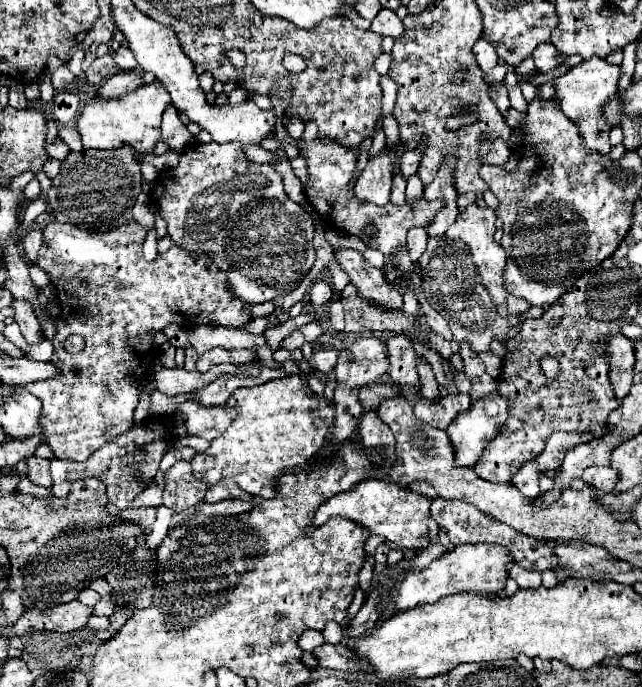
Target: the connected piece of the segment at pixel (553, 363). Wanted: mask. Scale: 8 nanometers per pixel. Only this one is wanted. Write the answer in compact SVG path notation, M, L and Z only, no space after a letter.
M544 356L544 358L540 360L540 366L542 366L542 372L544 372L548 378L556 378L558 372L560 372L560 364L558 364L558 360L552 358L552 356Z

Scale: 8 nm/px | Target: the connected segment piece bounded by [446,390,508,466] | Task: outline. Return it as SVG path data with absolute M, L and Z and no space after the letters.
M494 390L486 396L482 396L480 400L472 402L466 412L460 412L452 420L452 424L446 428L446 432L452 440L452 446L456 450L456 462L460 466L474 466L474 462L478 460L478 456L486 448L486 444L496 436L496 432L506 422L506 418L508 418L508 400L498 390Z

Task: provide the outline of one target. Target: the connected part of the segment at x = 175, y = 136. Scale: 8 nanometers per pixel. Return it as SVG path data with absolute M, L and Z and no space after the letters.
M174 106L167 108L162 117L162 140L172 150L184 150L184 146L192 140L192 134L186 130L180 114Z

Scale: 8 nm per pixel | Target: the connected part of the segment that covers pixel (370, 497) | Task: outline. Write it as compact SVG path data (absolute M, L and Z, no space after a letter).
M372 478L372 480L360 482L350 492L336 494L328 502L324 502L318 508L312 526L320 526L328 518L334 518L334 516L344 516L344 518L350 518L350 520L362 524L370 534L380 534L386 540L398 544L400 548L420 550L420 548L426 548L430 544L430 538L428 538L430 504L432 504L432 500L422 496L422 494L416 494L408 488L394 484L394 482Z

